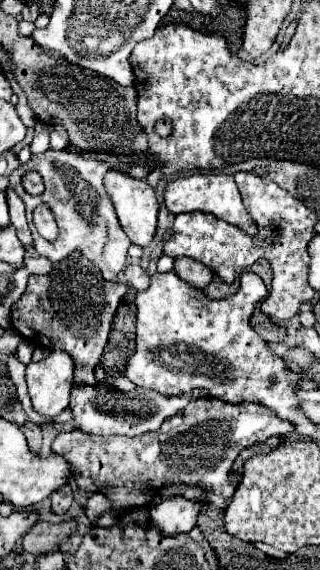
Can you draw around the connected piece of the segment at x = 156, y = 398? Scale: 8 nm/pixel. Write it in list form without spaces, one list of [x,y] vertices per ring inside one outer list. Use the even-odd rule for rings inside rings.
[[[104,383],[74,385],[72,399],[70,399],[70,411],[72,411],[74,429],[80,429],[82,433],[136,437],[148,431],[156,431],[164,419],[182,411],[190,401],[192,397],[188,395],[168,397],[168,395],[156,393],[152,389],[142,389],[142,387],[136,387],[130,393],[118,393],[114,387],[106,387]]]

